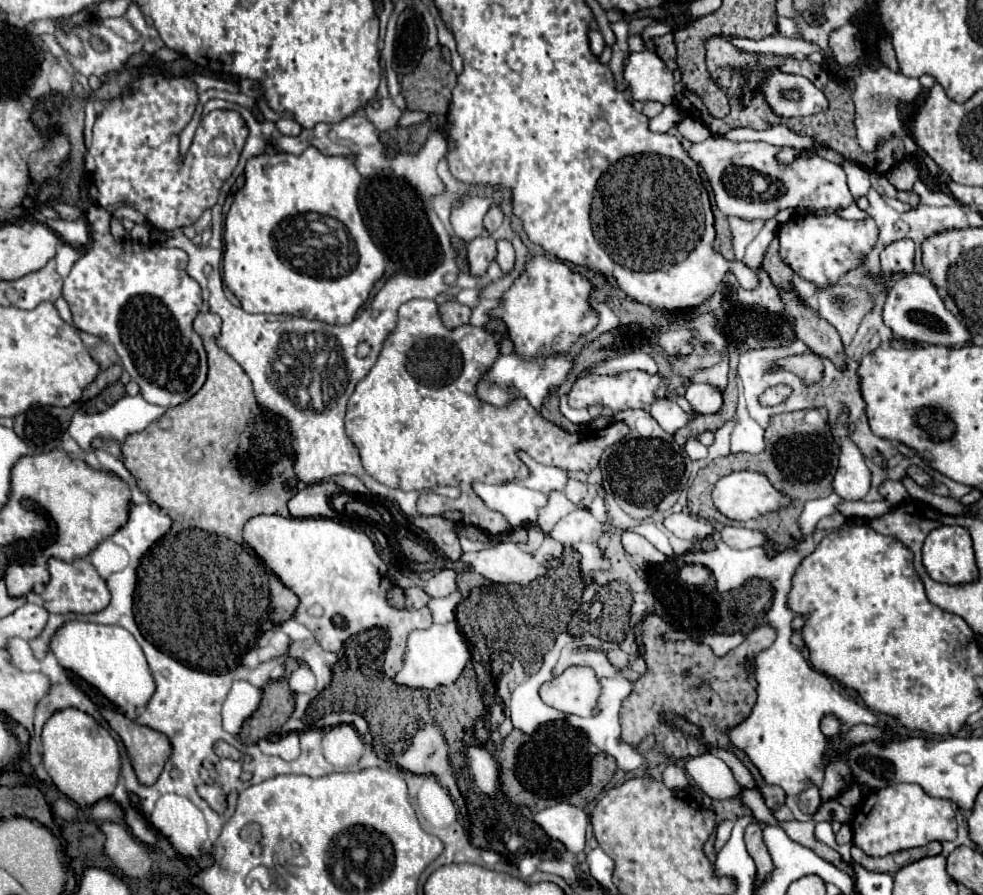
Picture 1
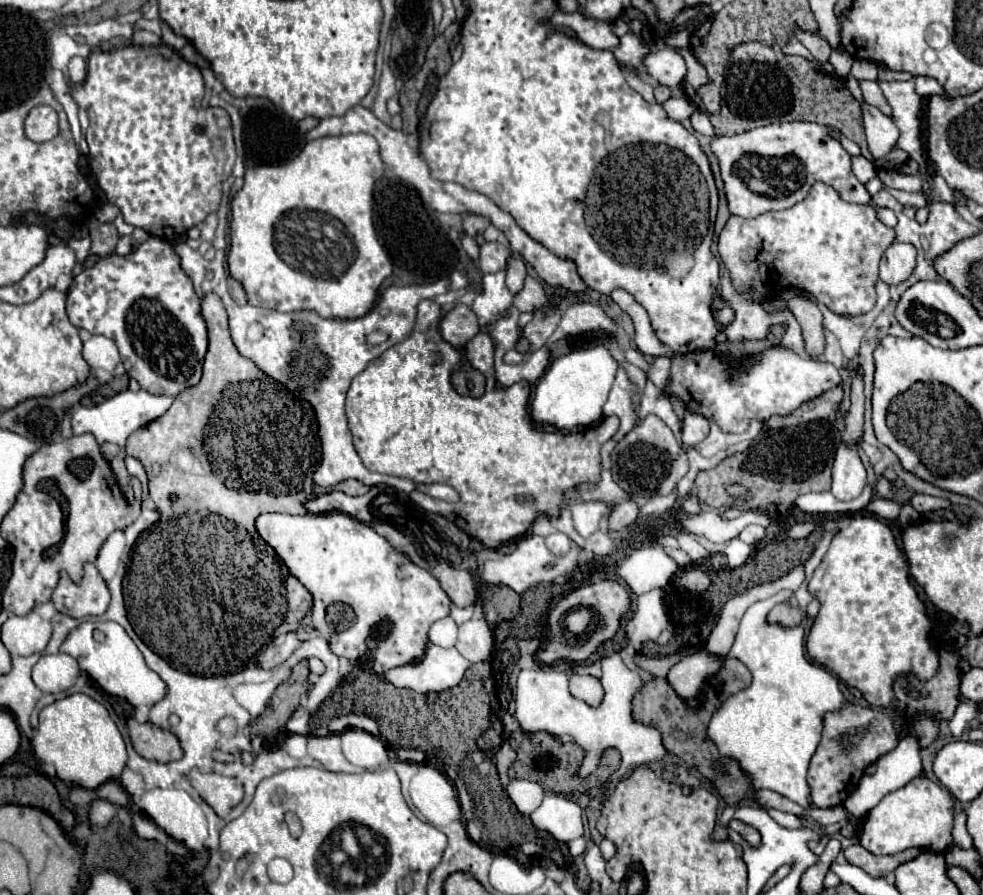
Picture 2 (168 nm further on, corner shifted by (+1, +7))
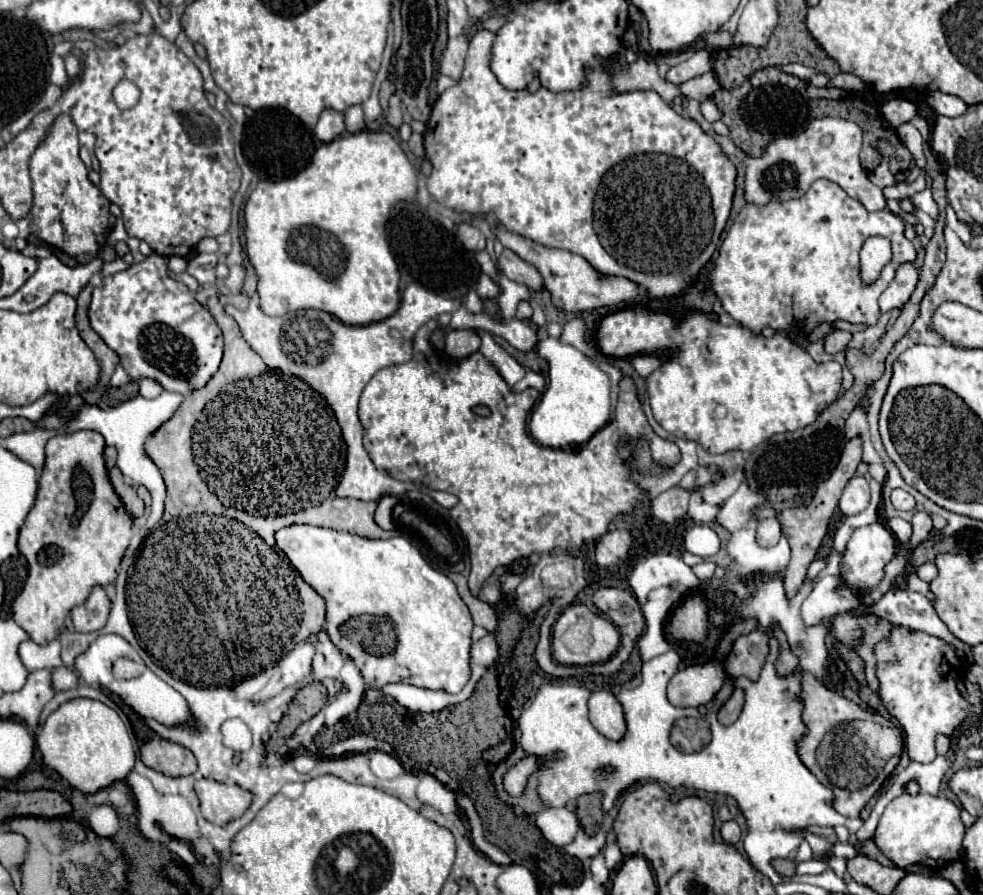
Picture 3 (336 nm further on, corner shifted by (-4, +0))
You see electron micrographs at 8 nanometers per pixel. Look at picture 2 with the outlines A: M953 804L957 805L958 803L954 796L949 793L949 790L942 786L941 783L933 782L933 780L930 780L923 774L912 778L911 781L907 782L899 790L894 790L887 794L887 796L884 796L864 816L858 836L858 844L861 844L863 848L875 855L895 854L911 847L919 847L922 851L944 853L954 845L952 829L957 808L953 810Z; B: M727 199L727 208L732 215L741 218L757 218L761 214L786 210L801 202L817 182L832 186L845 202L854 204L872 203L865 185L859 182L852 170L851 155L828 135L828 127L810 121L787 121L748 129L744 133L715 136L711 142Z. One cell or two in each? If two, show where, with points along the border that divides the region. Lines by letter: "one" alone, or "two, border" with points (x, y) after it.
A: one
B: one

